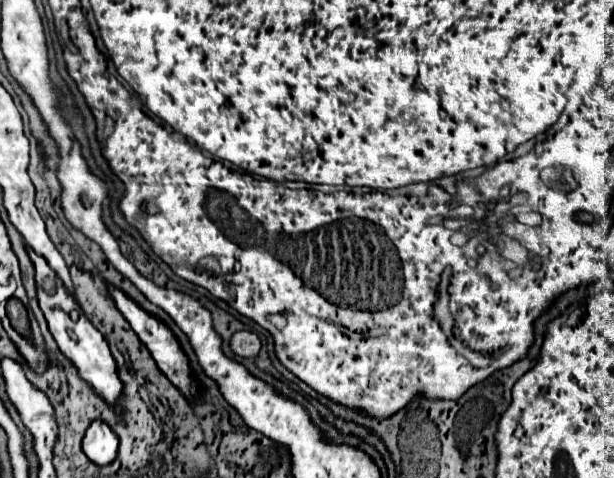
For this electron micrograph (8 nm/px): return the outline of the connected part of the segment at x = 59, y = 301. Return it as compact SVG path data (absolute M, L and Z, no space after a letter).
M26 247L26 251L28 251L28 257L34 263L34 271L36 271L36 289L38 289L40 309L44 311L50 333L54 335L60 351L76 365L78 375L86 383L90 383L108 405L112 405L118 411L120 409L120 395L122 395L122 381L118 379L116 363L114 363L114 357L108 349L104 335L86 319L76 297L70 291L66 291L66 287L58 279L58 275L54 275L54 271L50 271L46 259L42 259L40 255L34 255L34 251L30 251L30 247Z

